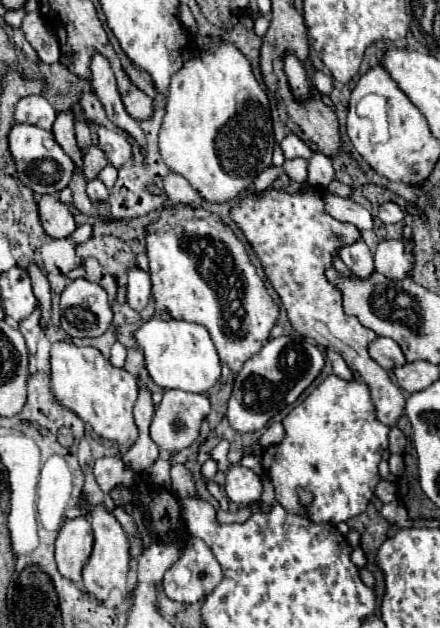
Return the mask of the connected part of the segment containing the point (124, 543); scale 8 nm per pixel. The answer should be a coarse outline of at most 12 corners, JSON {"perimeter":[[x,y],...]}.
{"perimeter":[[98,505],[84,591],[106,601],[128,593],[128,539]]}

